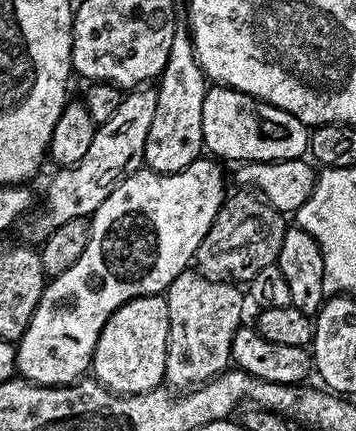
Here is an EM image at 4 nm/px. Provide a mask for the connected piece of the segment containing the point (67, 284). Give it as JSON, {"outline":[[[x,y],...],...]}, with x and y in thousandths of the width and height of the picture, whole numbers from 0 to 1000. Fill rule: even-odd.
{"outline":[[[562,362],[542,381],[531,381],[517,394],[500,394],[494,404],[447,404],[438,394],[393,390],[382,404],[362,404],[351,418],[340,418],[340,427],[329,427],[329,436],[317,436],[317,445],[306,445],[306,455],[295,455],[295,473],[284,473],[284,483],[272,483],[250,508],[256,555],[250,566],[239,566],[239,585],[228,594],[228,603],[216,603],[216,613],[205,613],[205,622],[194,622],[194,631],[152,638],[124,664],[115,696],[93,724],[93,742],[73,770],[65,773],[65,782],[51,787],[48,858],[73,884],[98,886],[107,896],[197,896],[199,889],[222,884],[256,856],[256,821],[267,814],[267,800],[284,780],[284,761],[295,752],[295,742],[306,742],[306,733],[317,733],[317,724],[362,696],[421,682],[458,682],[469,664],[486,659],[492,643],[539,615],[545,594],[559,582],[565,557],[587,538],[598,510],[615,503],[615,487],[632,466],[626,394],[612,383],[618,383],[612,374],[581,362]]]}

